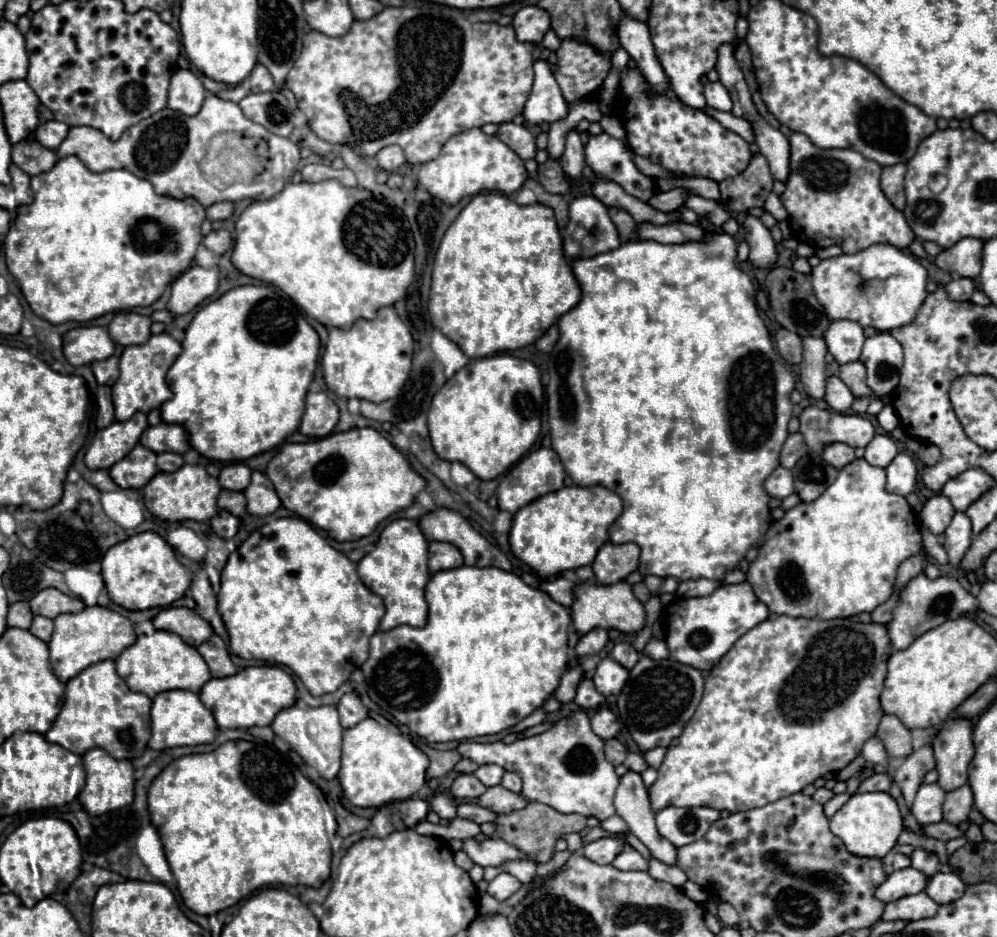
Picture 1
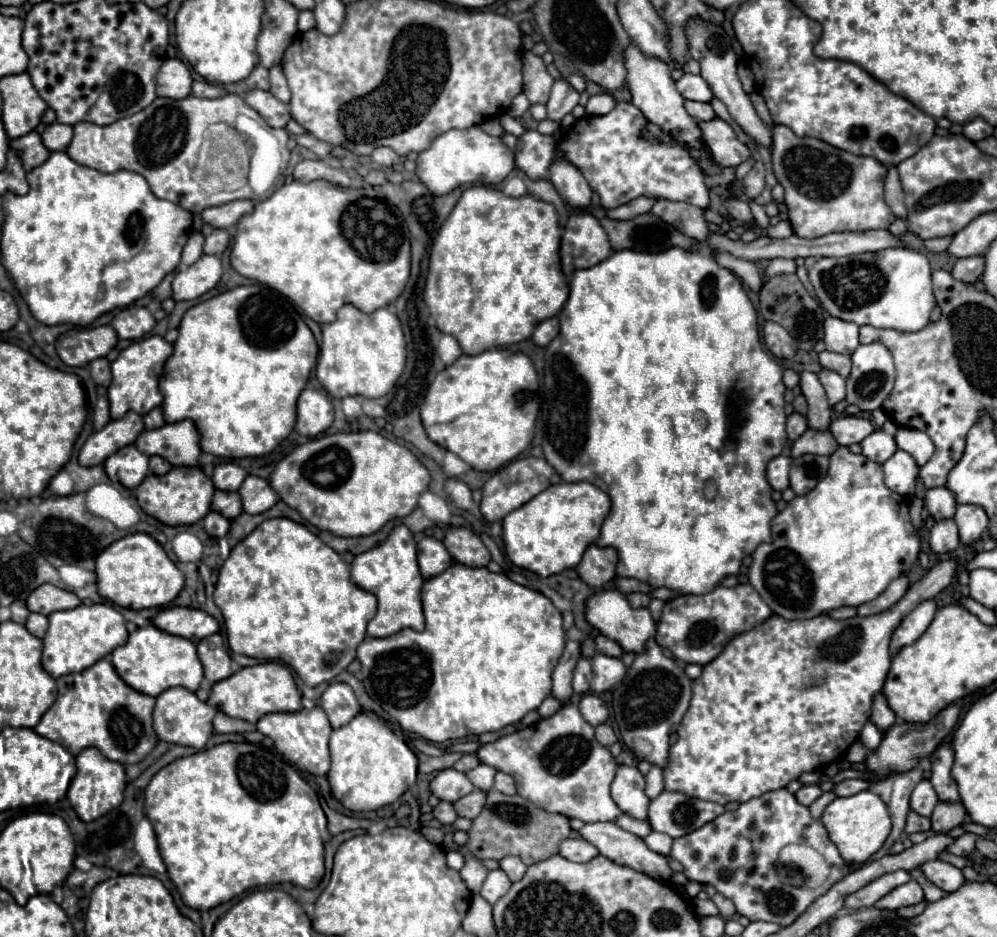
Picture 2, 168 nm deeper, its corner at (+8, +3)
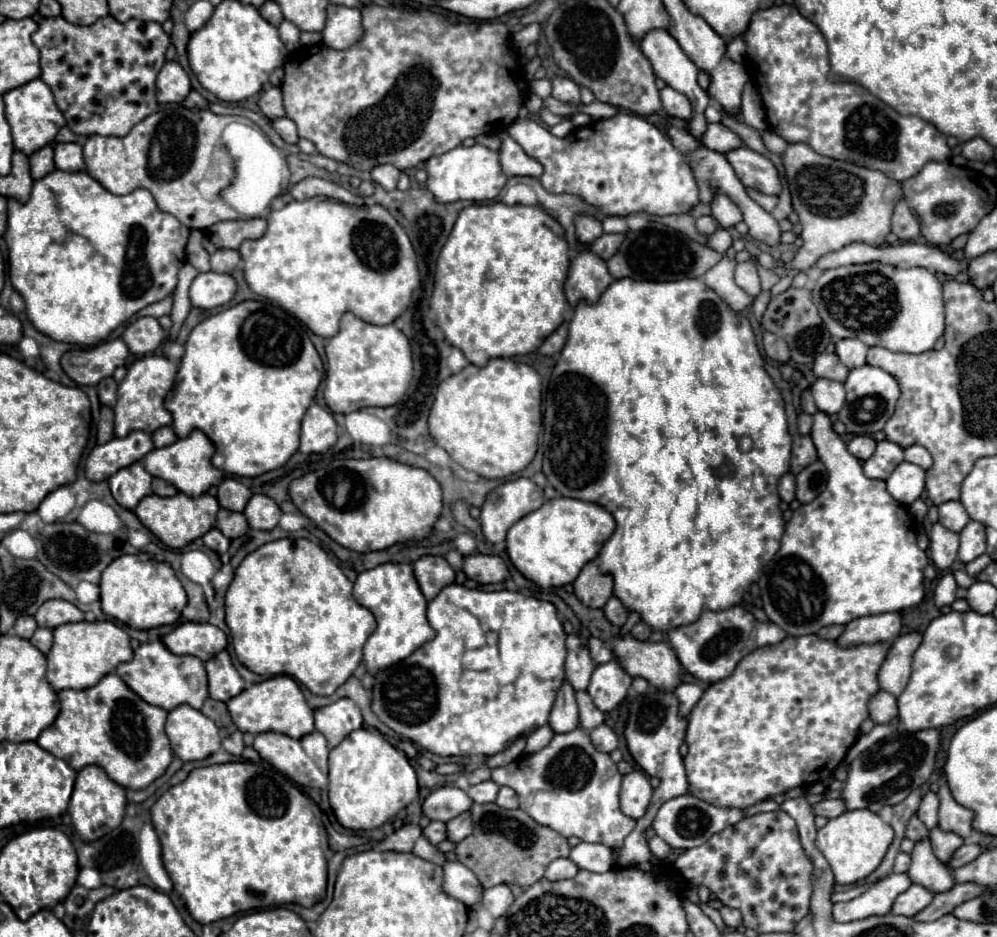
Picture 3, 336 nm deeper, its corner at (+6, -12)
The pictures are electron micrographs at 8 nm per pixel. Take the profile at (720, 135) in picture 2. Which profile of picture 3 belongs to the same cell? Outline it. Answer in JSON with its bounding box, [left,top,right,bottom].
[725,147,781,195]

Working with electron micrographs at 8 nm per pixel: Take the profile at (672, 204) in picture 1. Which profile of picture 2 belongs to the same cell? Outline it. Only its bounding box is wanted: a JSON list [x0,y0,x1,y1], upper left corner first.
[607,196,655,220]

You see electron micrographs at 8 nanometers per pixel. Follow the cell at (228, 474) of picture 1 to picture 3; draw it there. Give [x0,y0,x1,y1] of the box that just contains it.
[217,479,251,511]

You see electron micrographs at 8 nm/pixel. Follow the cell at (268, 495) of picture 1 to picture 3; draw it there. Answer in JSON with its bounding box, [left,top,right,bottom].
[243,495,281,529]

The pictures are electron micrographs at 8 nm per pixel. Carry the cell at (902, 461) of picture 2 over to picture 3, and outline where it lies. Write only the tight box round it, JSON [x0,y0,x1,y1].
[885,463,925,505]

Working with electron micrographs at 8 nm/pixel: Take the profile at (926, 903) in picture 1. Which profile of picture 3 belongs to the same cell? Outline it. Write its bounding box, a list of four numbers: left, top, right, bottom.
[891,885,933,917]

